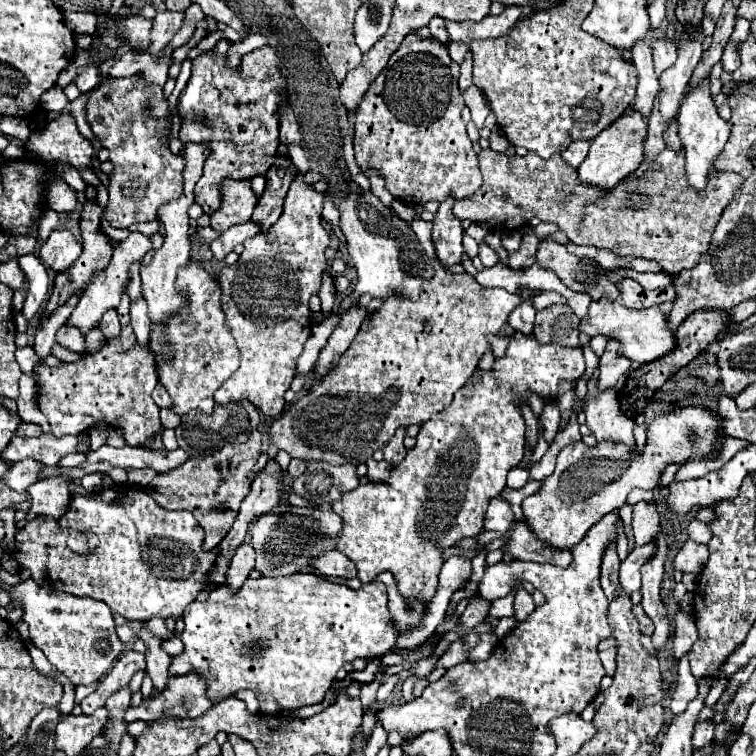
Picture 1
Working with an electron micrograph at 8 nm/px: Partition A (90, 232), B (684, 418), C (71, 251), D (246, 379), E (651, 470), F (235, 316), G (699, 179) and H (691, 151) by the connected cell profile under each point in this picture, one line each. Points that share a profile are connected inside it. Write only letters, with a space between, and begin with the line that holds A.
A
B E
C
D F
G H

